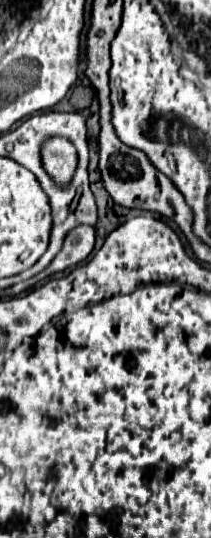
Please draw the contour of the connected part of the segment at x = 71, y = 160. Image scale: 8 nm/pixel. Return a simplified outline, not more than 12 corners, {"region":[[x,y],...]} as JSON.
{"region":[[50,137],[42,163],[58,187],[68,187],[78,155],[68,139]]}

